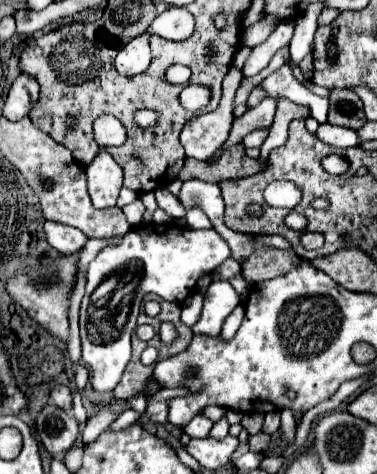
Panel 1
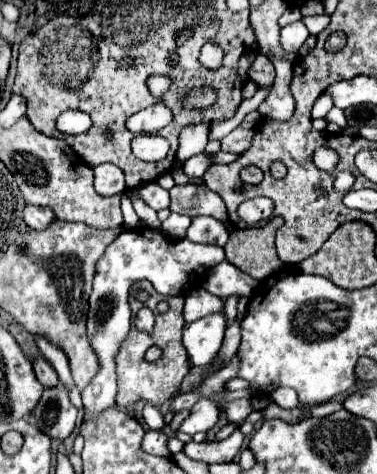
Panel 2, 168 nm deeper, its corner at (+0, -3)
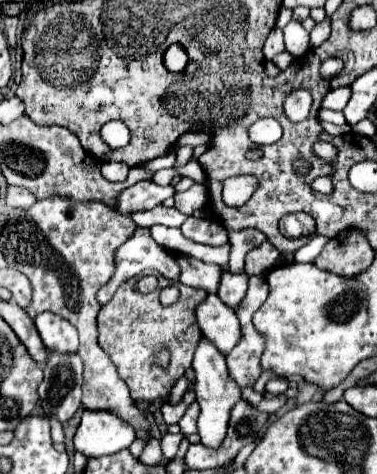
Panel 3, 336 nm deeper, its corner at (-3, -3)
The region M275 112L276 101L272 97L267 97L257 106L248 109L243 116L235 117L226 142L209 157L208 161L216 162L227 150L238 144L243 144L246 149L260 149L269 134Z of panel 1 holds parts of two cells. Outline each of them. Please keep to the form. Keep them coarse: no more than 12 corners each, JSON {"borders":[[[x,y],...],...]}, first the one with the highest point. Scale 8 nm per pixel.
{"borders":[[[267,97],[235,117],[226,142],[209,157],[216,162],[249,132],[269,129],[276,101]],[[269,129],[253,130],[244,136],[241,144],[258,148],[266,141]]]}

